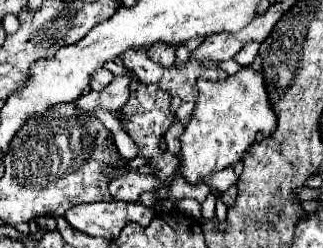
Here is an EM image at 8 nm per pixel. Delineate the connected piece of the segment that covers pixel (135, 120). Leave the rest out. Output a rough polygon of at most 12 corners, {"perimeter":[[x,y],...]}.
{"perimeter":[[131,81],[123,127],[159,179],[179,159],[159,151],[175,123],[171,95],[157,85]]}

